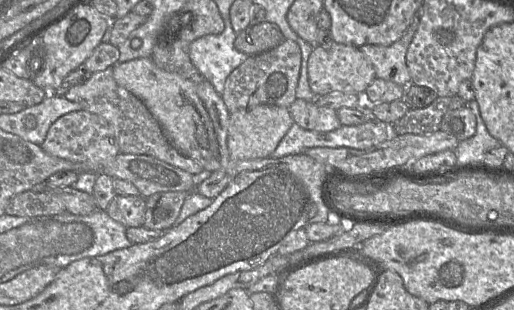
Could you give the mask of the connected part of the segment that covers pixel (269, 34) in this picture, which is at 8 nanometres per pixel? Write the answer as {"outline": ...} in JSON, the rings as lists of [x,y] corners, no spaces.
{"outline":[[[263,21],[249,25],[237,33],[234,46],[238,51],[250,56],[269,51],[284,40],[285,37],[277,24]]]}

